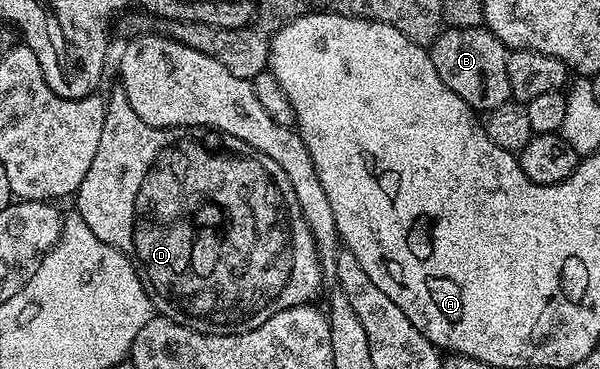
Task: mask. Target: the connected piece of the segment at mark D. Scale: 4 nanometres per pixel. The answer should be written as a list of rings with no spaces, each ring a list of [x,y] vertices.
[[[115,87],[111,94],[106,94],[107,114],[105,127],[101,127],[101,143],[97,143],[97,155],[93,155],[93,163],[89,163],[89,171],[85,179],[81,179],[81,187],[73,195],[74,208],[79,217],[89,223],[89,231],[101,239],[101,243],[109,243],[109,247],[121,250],[130,259],[135,270],[139,272],[141,283],[147,292],[148,302],[156,314],[162,315],[189,327],[198,333],[213,335],[229,335],[230,333],[248,333],[265,319],[273,319],[277,311],[285,311],[289,307],[314,302],[319,288],[323,285],[325,274],[315,249],[315,240],[305,223],[305,215],[301,215],[301,207],[297,203],[297,194],[293,191],[293,183],[289,183],[289,175],[277,167],[269,155],[249,147],[241,139],[228,133],[220,133],[217,129],[204,129],[201,125],[178,125],[172,129],[154,129],[145,123],[129,107],[127,96],[122,88]]]

